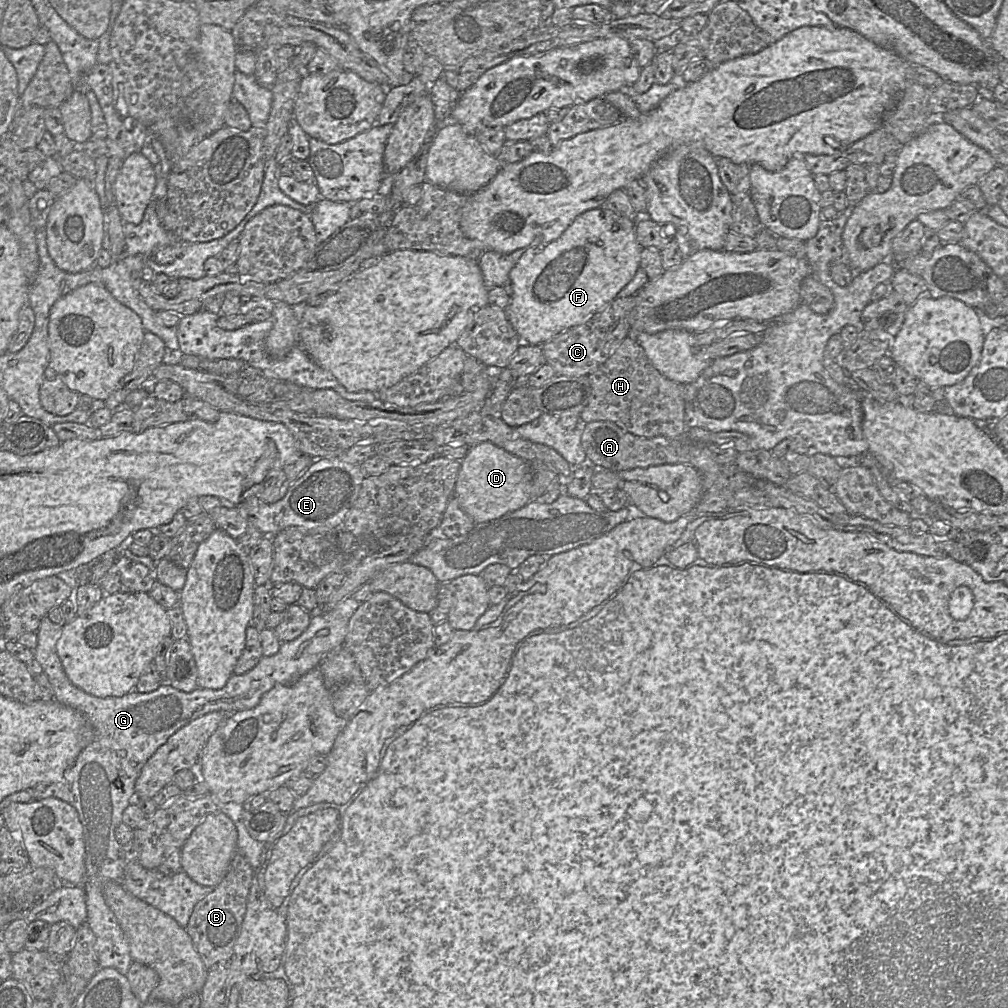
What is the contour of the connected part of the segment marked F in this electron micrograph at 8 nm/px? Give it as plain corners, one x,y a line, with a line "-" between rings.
602,207
590,209
577,216
558,239
546,245
536,245
534,247
530,246
526,248
525,252
522,254
516,265
511,269
509,273
509,288
512,289
512,294
509,305
505,309
508,321
520,337
520,345
527,344
532,346
541,346
564,330
587,322
591,317
593,317
597,312
604,309
617,297
617,294
626,284
631,281
638,268
640,267
641,252
643,247
638,243
635,233
635,223
640,219
639,216
640,215
637,213
634,222
627,217
621,216
611,210
604,209

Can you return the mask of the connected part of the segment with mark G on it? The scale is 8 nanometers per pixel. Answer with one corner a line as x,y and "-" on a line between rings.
349,597
329,611
319,609
313,613
309,626
299,637
282,642
276,654
263,655
250,671
242,675
233,674
222,689
197,687
192,692
184,692
164,682
150,693
131,691
122,697
107,698
90,695
68,679
56,648
63,626
53,623
47,615
41,620
34,658
42,665
53,686
54,699
85,716
94,730
94,739
65,771
63,778
48,785
35,799
55,797
69,803
78,812
85,842
83,889
86,894
86,923
96,937
94,949
100,968
111,967
126,975
133,962
127,937
106,903
103,887
109,880
122,882
127,861
121,857
122,845
116,839
115,829
122,823
124,810
135,801
135,783
144,764
174,733
192,721
214,711
233,714
252,709
276,684
293,683
316,668
327,654
344,647
350,618
360,604

